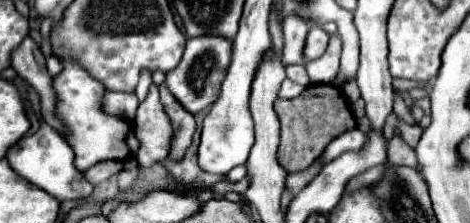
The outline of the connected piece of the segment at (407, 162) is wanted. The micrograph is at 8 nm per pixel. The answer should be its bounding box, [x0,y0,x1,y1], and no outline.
[389,138,417,168]

